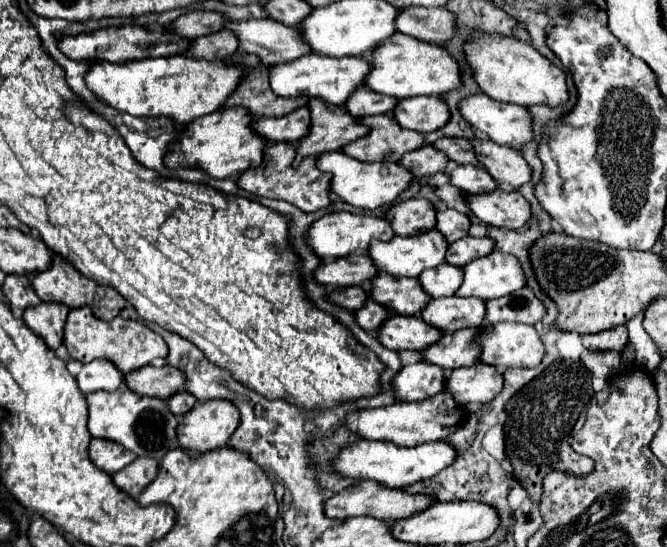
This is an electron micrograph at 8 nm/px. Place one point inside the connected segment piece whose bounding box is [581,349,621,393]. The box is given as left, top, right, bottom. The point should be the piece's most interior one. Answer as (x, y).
(601, 366)

